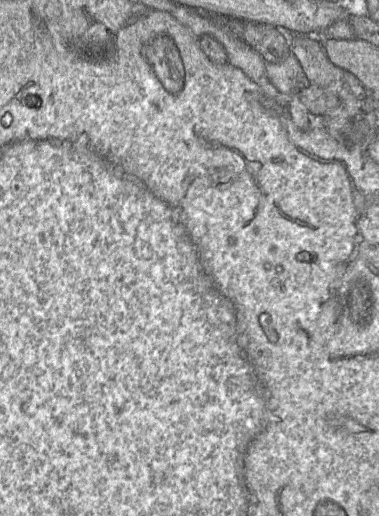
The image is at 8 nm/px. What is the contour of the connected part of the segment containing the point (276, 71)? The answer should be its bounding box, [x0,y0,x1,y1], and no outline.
[265,53,309,94]

